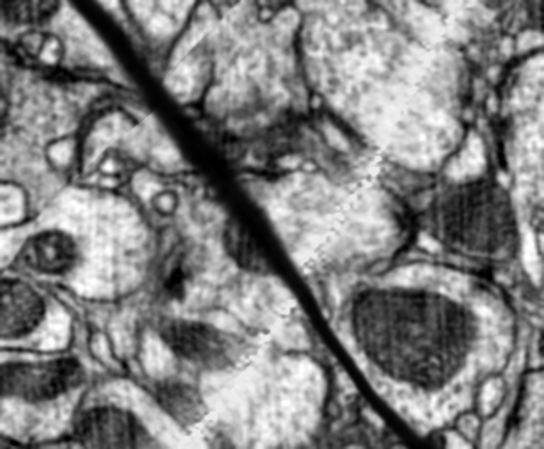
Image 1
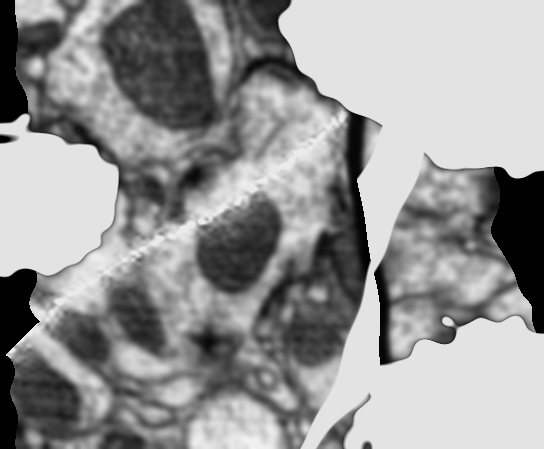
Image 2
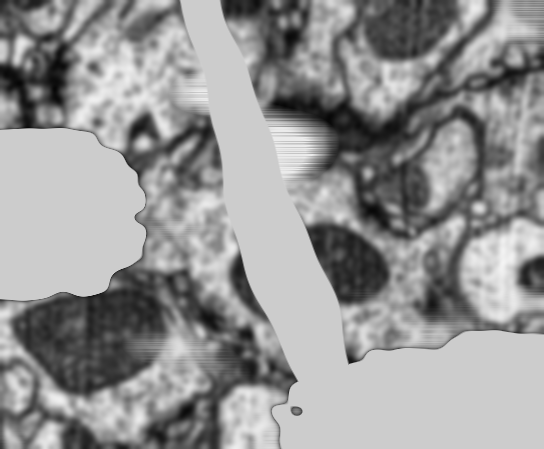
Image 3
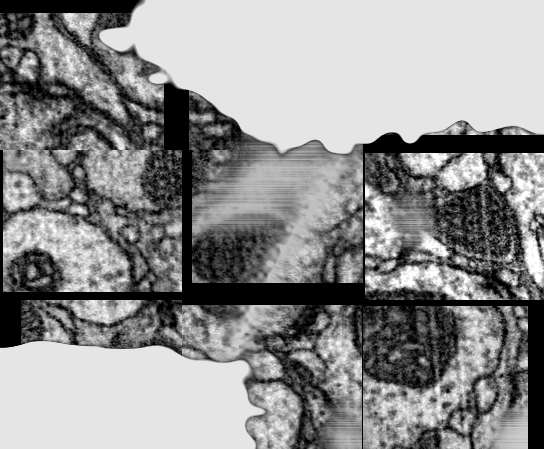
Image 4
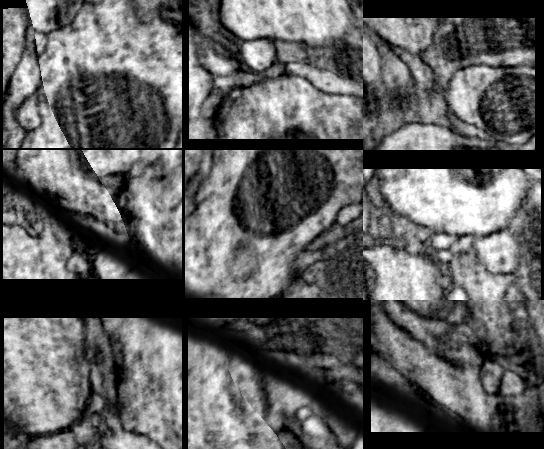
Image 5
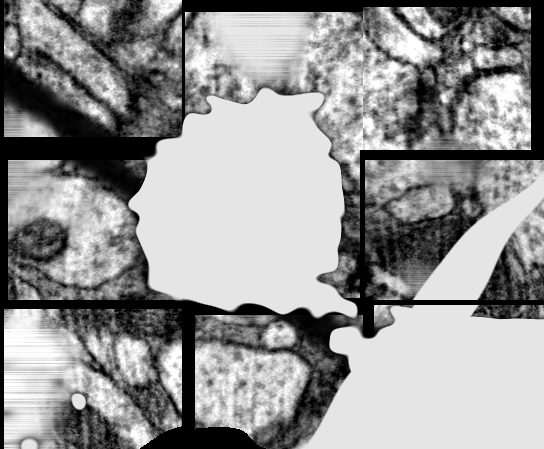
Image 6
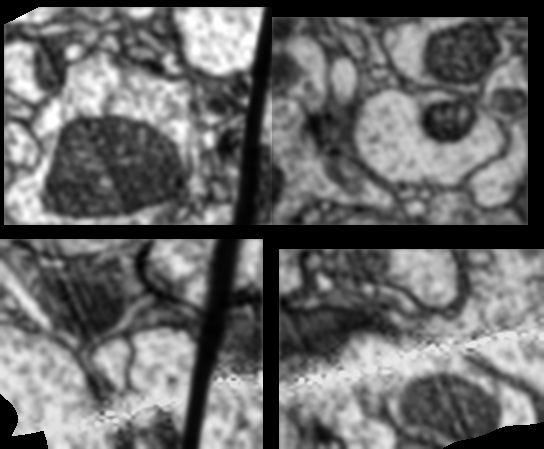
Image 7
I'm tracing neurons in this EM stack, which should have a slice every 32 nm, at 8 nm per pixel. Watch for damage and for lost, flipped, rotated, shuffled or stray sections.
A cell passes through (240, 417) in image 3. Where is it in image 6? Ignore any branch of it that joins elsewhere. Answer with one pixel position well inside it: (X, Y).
(246, 394)

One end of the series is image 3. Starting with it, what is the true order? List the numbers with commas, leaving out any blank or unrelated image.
3, 7, 2, 1, 4, 5, 6

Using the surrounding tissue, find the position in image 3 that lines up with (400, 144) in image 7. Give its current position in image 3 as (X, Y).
(491, 269)

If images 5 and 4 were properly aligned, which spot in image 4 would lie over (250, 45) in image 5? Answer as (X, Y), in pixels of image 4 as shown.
(274, 374)

